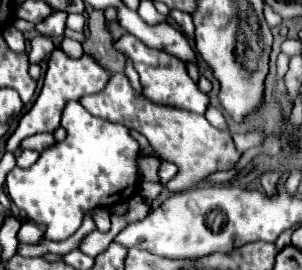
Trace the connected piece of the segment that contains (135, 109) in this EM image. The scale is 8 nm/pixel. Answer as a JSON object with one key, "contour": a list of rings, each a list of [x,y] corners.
{"contour":[[[113,74],[111,80],[105,84],[103,92],[83,96],[79,102],[83,102],[83,108],[103,120],[109,122],[121,122],[127,128],[137,130],[143,134],[151,148],[157,152],[157,156],[163,162],[177,164],[179,172],[165,184],[171,192],[183,192],[199,184],[199,180],[207,178],[209,174],[217,170],[231,170],[237,166],[241,152],[235,148],[231,140],[231,132],[227,128],[219,130],[205,116],[199,116],[189,110],[173,108],[173,106],[161,106],[145,96],[135,96],[129,80],[125,74]]]}

